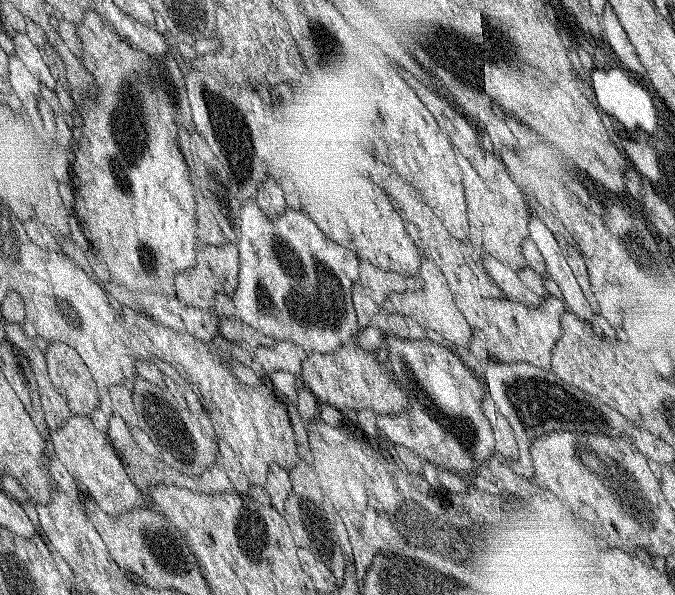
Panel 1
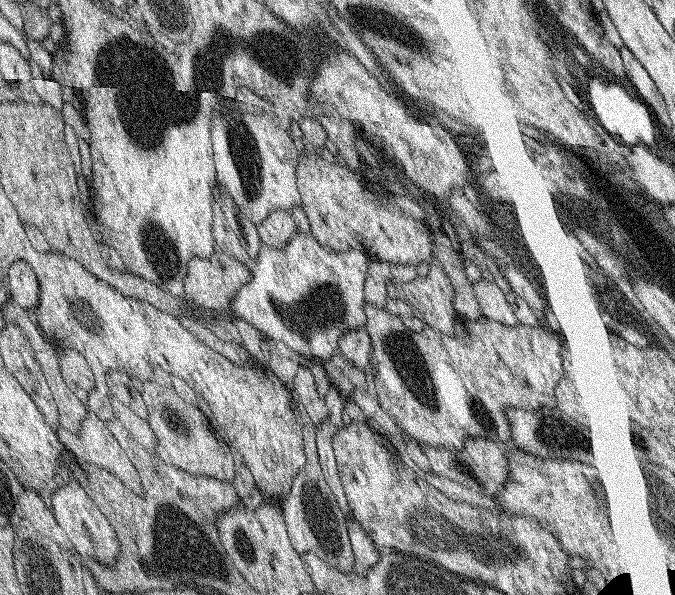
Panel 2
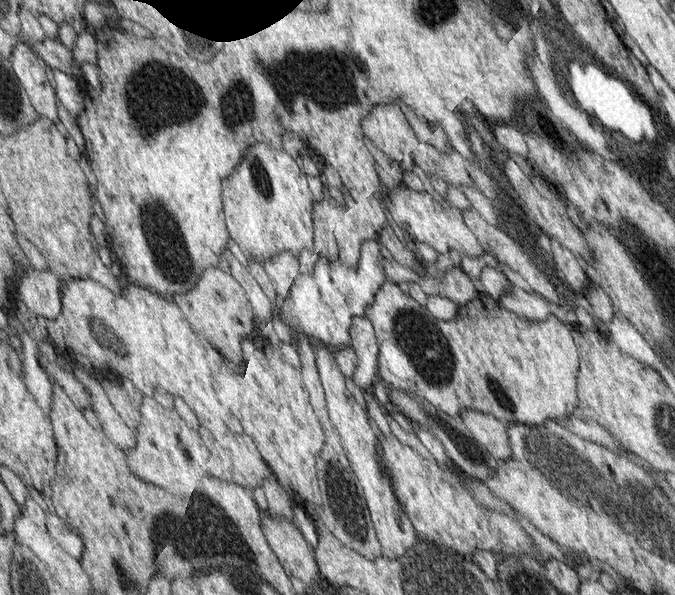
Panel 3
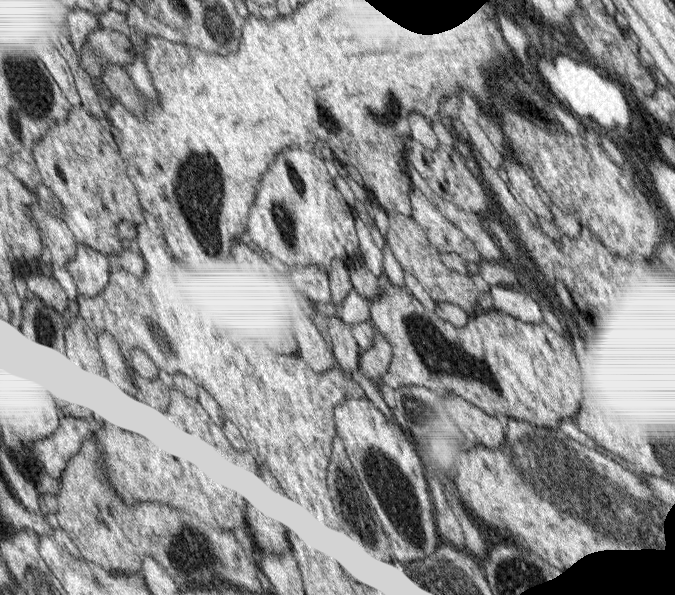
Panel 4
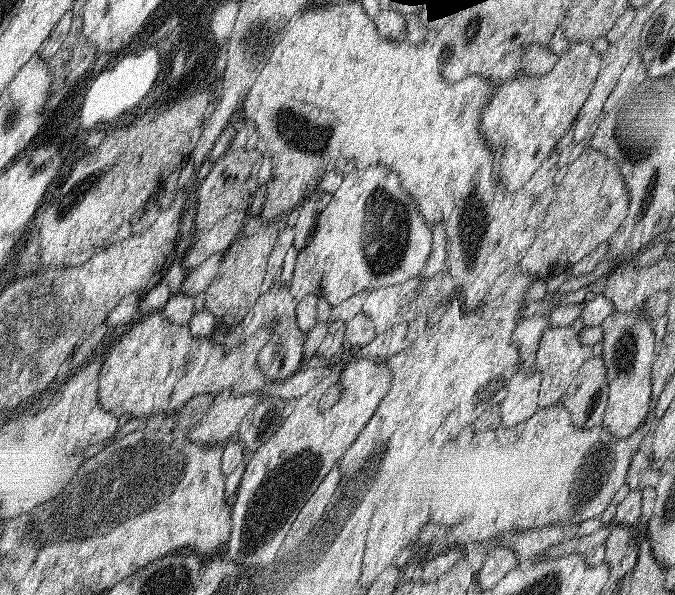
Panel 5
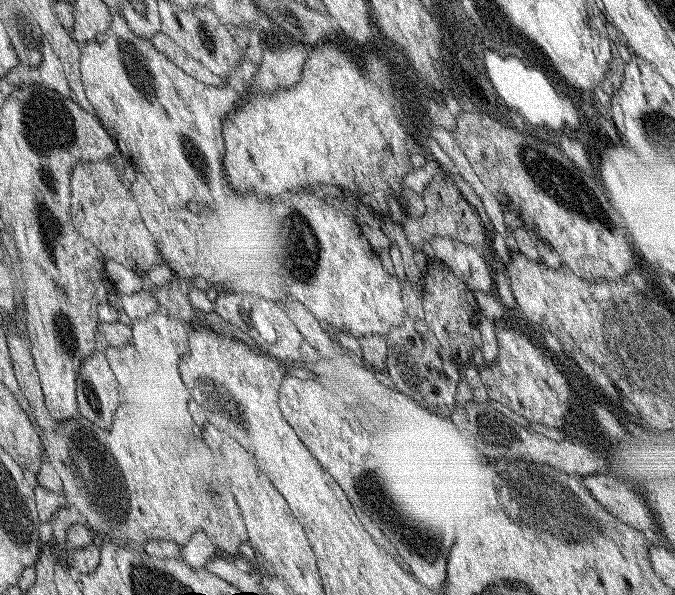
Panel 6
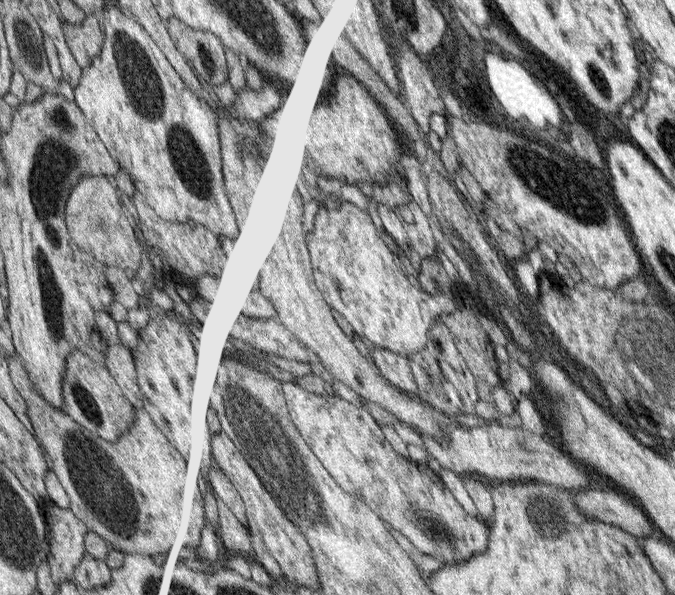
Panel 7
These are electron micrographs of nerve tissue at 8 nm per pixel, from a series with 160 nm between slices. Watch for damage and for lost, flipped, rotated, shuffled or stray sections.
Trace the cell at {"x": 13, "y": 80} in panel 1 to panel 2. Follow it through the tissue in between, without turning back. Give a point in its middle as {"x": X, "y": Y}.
{"x": 15, "y": 66}

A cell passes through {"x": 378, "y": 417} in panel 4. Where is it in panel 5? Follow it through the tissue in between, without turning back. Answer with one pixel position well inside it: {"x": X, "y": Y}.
{"x": 282, "y": 475}

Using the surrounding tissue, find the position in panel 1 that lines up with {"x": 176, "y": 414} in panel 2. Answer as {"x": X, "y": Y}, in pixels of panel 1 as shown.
{"x": 176, "y": 426}

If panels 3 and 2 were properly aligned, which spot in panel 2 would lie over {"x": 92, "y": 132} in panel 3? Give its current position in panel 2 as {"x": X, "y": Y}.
{"x": 105, "y": 124}

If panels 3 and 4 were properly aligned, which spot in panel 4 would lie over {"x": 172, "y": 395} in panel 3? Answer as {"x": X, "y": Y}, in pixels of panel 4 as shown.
{"x": 188, "y": 371}

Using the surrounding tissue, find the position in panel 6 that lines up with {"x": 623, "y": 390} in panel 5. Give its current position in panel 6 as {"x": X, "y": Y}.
{"x": 52, "y": 378}

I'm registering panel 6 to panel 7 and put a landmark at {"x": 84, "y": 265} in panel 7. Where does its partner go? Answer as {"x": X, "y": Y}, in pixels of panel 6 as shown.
{"x": 106, "y": 272}

